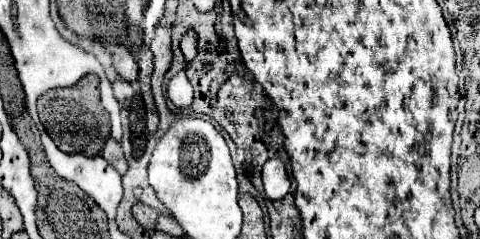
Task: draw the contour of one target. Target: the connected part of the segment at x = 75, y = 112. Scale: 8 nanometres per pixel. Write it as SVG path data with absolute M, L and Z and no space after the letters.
M87 75L75 87L69 89L53 89L39 97L37 101L39 119L45 125L45 131L51 135L59 149L77 149L87 157L95 157L101 153L105 141L109 139L109 113L101 105L99 95L99 77Z

